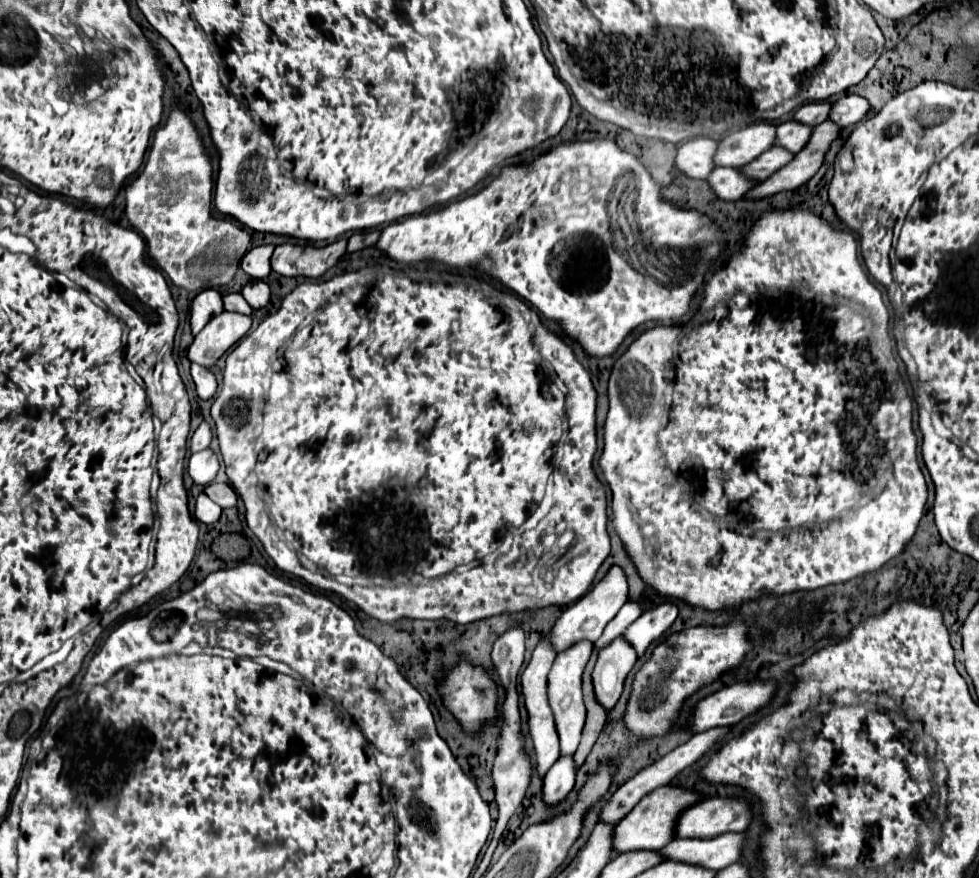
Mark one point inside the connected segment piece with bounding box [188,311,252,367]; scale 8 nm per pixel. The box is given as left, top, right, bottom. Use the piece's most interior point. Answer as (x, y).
(221, 332)

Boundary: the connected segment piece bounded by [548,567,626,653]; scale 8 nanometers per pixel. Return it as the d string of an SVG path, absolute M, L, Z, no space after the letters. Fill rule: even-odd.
M612 567L608 571L608 575L598 583L594 585L582 599L578 599L572 607L566 607L562 611L562 615L556 619L550 635L548 635L548 641L552 645L552 649L556 653L562 653L566 649L570 649L574 643L578 641L598 641L598 637L602 635L602 629L606 627L606 623L610 619L614 619L614 615L618 613L618 609L626 603L626 577L622 573L620 567Z

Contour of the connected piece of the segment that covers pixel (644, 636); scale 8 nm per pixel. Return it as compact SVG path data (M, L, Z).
M670 601L642 613L624 633L624 639L628 645L634 647L634 651L638 653L638 657L642 657L646 653L646 649L658 639L662 637L670 625L674 623L678 615L678 607Z

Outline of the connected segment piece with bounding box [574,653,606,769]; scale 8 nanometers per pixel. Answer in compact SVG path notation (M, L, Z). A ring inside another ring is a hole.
M596 653L590 657L584 673L582 673L582 693L584 693L584 705L586 705L586 723L584 723L584 731L582 731L582 741L578 751L574 753L574 763L576 769L582 767L582 763L586 761L586 757L592 751L592 745L596 743L604 721L606 721L606 709L602 709L602 705L596 703L594 699L594 689L592 689L592 669L596 663Z

